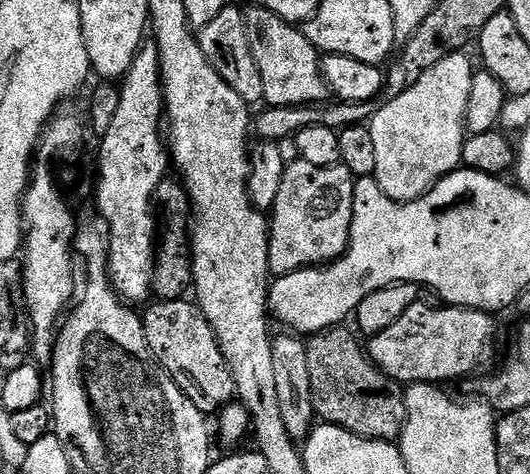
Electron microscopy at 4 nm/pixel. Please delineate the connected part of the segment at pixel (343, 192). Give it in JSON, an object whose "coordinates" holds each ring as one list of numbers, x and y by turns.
{"coordinates":[[294,160,287,165,276,204,268,214,270,272,281,276,307,266,325,267,345,254,354,215,354,175,344,165,316,168]]}

